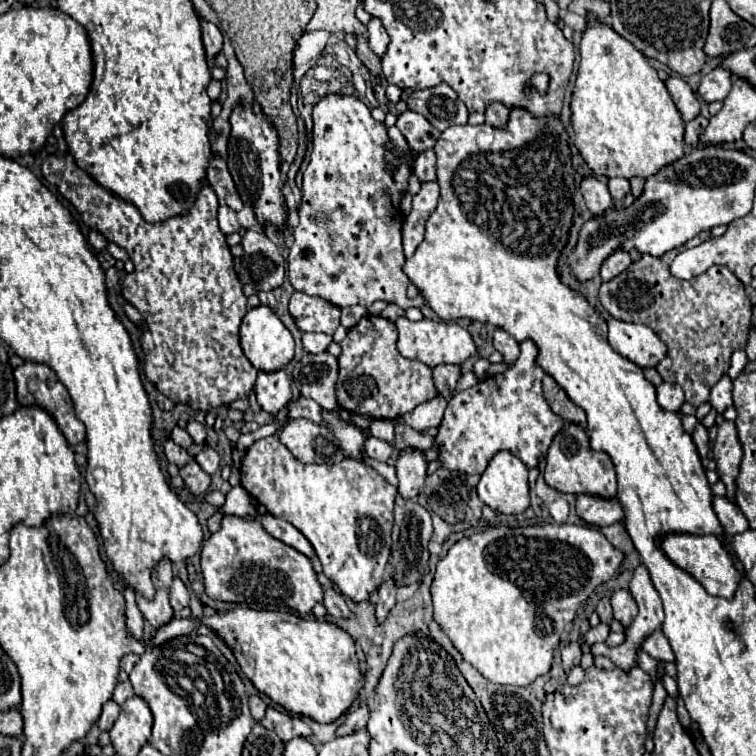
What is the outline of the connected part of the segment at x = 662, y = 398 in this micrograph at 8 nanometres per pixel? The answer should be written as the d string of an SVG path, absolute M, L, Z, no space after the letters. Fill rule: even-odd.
M662 382L658 388L656 388L656 394L658 394L658 404L662 406L662 410L670 410L670 412L678 412L680 406L684 404L684 392L678 384L668 384L668 382Z

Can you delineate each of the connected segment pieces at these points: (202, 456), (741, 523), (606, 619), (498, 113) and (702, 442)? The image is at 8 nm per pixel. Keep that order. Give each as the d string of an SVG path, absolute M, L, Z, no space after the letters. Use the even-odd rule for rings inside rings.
M204 446L202 452L194 456L194 460L200 464L200 468L202 468L206 474L212 474L212 472L218 468L220 456L216 454L216 450L214 450L212 446Z
M714 496L712 498L712 508L714 508L726 536L740 534L740 532L748 530L746 516L742 514L742 510L734 502L728 502L726 496Z
M602 598L602 600L598 602L596 612L598 612L598 616L600 616L600 620L602 620L604 624L610 624L610 622L612 622L612 608L610 608L610 600L608 600L608 598Z
M494 102L494 104L490 104L490 108L486 110L486 124L496 126L496 128L506 126L506 124L508 124L508 114L510 114L510 110L508 110L504 104Z
M702 424L696 426L696 430L692 434L692 440L694 440L696 448L698 448L700 458L706 458L706 454L708 454L708 432L706 432L706 428Z

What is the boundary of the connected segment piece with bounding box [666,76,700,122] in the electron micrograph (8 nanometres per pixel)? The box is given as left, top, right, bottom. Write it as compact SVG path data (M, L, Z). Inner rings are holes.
M678 76L668 78L666 86L668 86L668 90L670 90L672 98L674 98L674 104L680 110L684 122L694 120L700 114L700 104L698 104L698 98L692 92L692 88L682 78L678 78Z

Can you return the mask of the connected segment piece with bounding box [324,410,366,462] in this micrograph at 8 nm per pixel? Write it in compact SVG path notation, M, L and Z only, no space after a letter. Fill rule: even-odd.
M324 410L324 426L332 430L332 434L338 438L344 456L352 458L352 460L360 460L364 462L364 434L362 430L358 430L358 426L348 424L346 420L342 420L336 412L332 410Z

